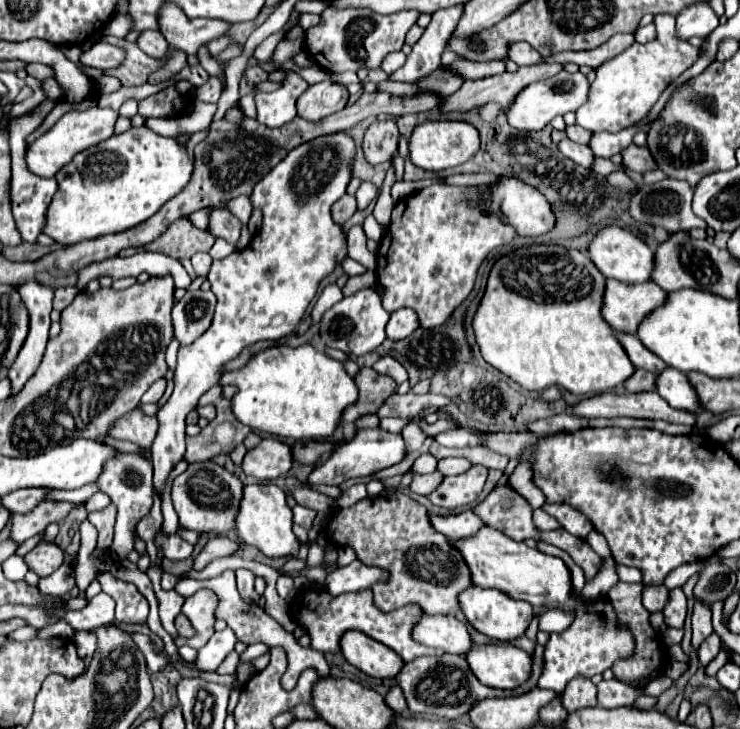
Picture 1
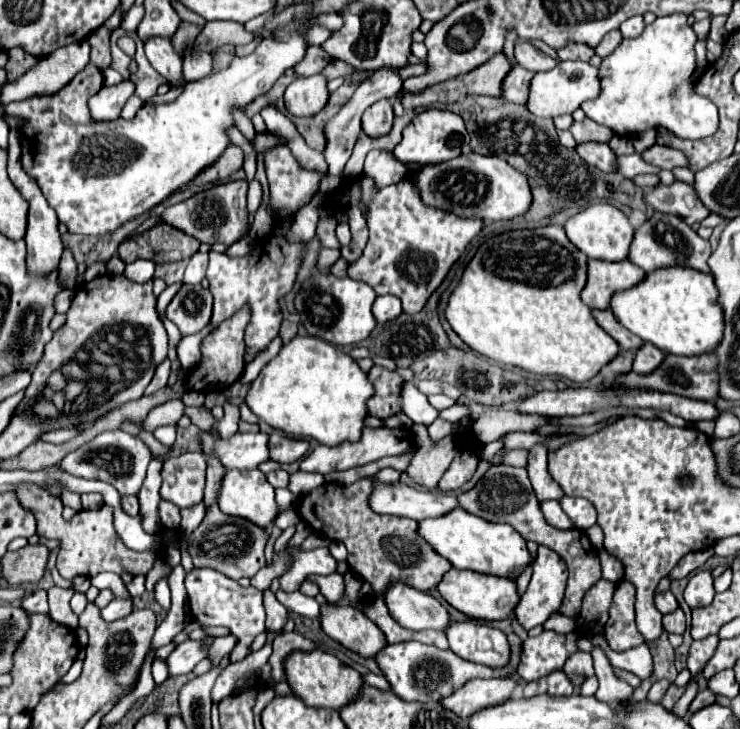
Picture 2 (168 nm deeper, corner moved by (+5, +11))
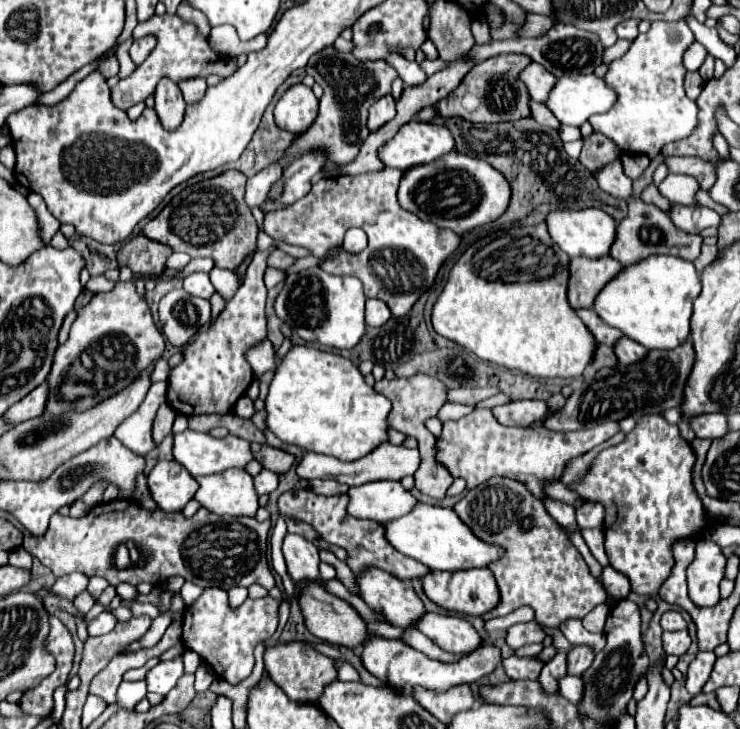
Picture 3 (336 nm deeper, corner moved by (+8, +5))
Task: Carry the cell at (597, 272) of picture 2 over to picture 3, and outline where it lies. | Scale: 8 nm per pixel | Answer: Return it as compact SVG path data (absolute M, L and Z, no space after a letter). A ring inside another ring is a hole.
M571 258L567 298L571 308L591 308L599 290L621 272L615 258Z

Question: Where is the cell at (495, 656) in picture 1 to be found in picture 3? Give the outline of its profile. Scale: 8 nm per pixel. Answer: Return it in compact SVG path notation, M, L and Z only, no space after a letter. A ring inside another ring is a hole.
M425 612L423 616L425 618L419 618L413 628L419 628L419 632L427 634L439 648L453 654L467 654L479 648L481 638L467 620L459 616L441 616L433 612Z

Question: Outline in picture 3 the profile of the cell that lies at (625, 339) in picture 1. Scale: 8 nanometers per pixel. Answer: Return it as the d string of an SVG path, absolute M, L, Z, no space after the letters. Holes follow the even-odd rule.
M581 308L581 310L575 310L577 316L583 320L583 324L587 326L587 330L593 334L593 338L599 342L599 344L607 344L607 346L615 346L615 342L623 336L621 330L615 330L613 326L607 326L597 314L595 310L591 308Z

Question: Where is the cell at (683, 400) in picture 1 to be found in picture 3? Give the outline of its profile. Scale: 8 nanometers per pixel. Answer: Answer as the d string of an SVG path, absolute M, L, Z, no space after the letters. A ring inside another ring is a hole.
M627 336L619 338L619 342L615 344L613 350L621 364L633 364L637 360L643 360L647 354L647 348L639 346L639 342L631 342L631 338L627 338Z

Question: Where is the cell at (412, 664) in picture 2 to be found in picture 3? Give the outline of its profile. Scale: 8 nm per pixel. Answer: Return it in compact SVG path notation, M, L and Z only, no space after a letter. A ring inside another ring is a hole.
M369 632L367 642L365 642L365 646L361 646L359 656L361 656L363 666L373 676L377 676L383 684L387 684L395 690L401 690L403 694L411 694L411 688L415 684L425 686L429 690L437 690L437 692L439 690L449 690L451 686L457 686L457 684L471 684L471 682L477 682L479 678L483 678L485 674L493 672L497 668L497 664L501 662L499 648L495 648L491 644L481 646L481 650L475 650L469 656L463 656L455 664L443 664L443 662L431 660L423 652L407 646L403 640L389 640L389 638L377 636L373 632Z

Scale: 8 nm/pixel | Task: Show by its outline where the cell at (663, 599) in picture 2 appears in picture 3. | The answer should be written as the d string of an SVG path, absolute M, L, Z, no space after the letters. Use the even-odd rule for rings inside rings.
M665 612L661 618L661 628L669 630L669 632L677 632L677 630L687 628L687 624L679 612Z

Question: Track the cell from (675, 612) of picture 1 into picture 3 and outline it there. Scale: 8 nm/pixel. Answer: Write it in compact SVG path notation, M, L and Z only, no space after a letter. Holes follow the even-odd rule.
M687 630L681 632L663 632L663 650L665 654L673 654L677 658L681 658L691 646L691 638L687 634Z

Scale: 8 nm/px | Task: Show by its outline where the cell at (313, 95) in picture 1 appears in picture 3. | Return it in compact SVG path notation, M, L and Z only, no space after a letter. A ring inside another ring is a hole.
M295 84L279 98L275 106L275 124L291 134L301 134L317 118L317 106L319 100L313 90L303 84Z

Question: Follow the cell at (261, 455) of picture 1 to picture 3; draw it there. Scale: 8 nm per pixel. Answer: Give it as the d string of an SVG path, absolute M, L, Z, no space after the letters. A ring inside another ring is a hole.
M185 430L181 434L173 434L173 458L197 478L205 474L223 472L227 468L245 468L245 464L253 460L253 454L251 454L249 444L239 436L227 434L225 438L213 438L211 434Z

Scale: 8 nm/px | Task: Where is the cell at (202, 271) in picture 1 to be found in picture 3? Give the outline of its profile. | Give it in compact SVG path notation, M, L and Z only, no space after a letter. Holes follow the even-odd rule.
M195 272L195 274L187 276L183 280L183 290L187 294L193 294L193 296L199 296L199 298L205 298L205 300L209 300L215 294L215 288L209 280L209 274L205 274L205 272Z

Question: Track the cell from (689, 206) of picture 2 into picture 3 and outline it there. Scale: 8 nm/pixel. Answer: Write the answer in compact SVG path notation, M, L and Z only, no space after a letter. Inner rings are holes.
M675 204L669 212L673 224L685 232L699 234L705 228L719 228L721 226L721 216L714 210L701 206L679 206Z

